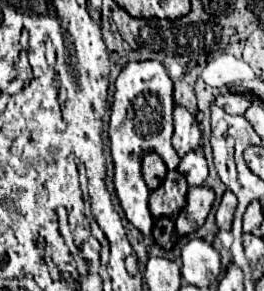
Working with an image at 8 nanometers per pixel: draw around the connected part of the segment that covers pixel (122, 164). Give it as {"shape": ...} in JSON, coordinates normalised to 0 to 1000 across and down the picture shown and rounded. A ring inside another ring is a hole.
{"shape":[[[595,206],[489,213],[436,282],[436,351],[413,419],[420,529],[436,557],[436,653],[481,756],[549,811],[572,811],[580,742],[564,729],[564,646],[534,598],[534,550],[557,522],[617,522],[640,577],[678,570],[678,536],[648,495],[655,467],[655,282]]]}

